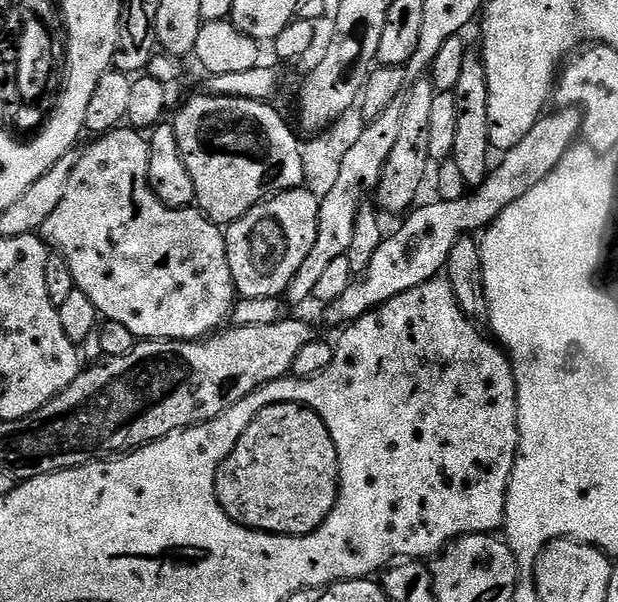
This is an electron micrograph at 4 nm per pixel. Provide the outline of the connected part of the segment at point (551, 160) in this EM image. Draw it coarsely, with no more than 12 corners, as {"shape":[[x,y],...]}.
{"shape":[[579,111],[543,113],[482,186],[415,205],[365,272],[329,303],[349,324],[445,271],[548,177]]}

